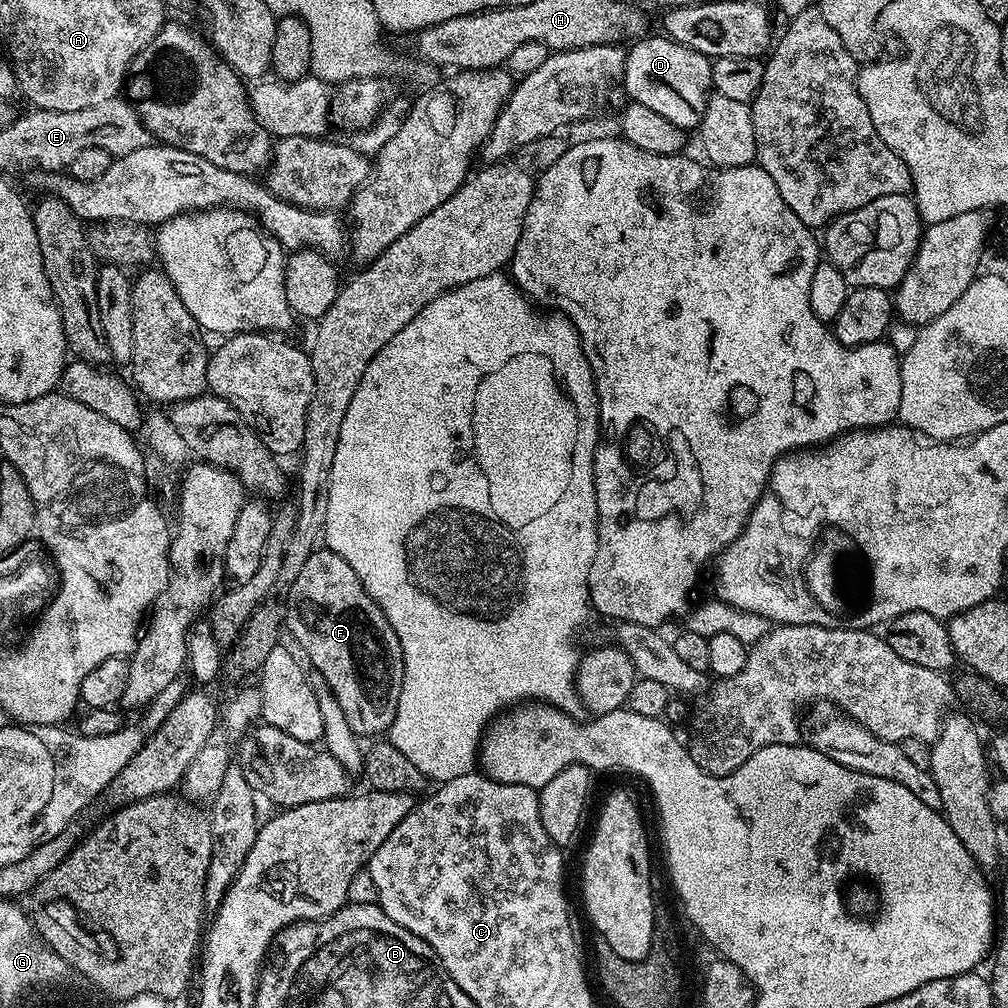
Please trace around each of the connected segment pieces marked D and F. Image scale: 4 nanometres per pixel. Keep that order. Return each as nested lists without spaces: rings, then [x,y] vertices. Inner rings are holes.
[[[648,34],[637,39],[627,49],[622,77],[622,85],[624,84],[625,90],[628,91],[627,99],[642,106],[647,106],[650,110],[655,110],[657,114],[662,114],[662,118],[674,122],[674,126],[685,130],[699,129],[706,110],[706,102],[713,91],[712,60],[702,55],[698,50],[690,50],[686,46],[682,46],[677,40],[673,40],[667,35],[652,35]]]
[[[327,546],[312,552],[298,578],[294,578],[284,602],[284,624],[287,635],[289,632],[296,639],[295,647],[308,655],[307,663],[312,663],[311,667],[326,678],[338,706],[342,706],[342,714],[346,714],[346,722],[350,722],[350,730],[361,738],[383,737],[394,720],[404,673],[400,643],[382,610],[364,589],[358,574],[354,574],[348,563]]]

